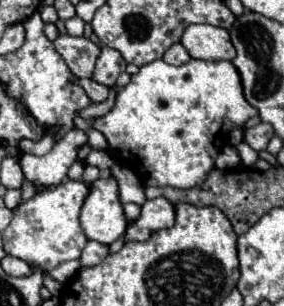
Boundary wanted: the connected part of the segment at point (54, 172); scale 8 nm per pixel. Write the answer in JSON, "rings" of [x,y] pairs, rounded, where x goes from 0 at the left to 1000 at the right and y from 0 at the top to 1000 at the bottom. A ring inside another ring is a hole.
{"rings":[[[257,422],[187,474],[180,500],[151,513],[74,507],[74,559],[116,605],[208,605],[236,578],[278,480],[299,467],[306,441],[285,422]]]}

